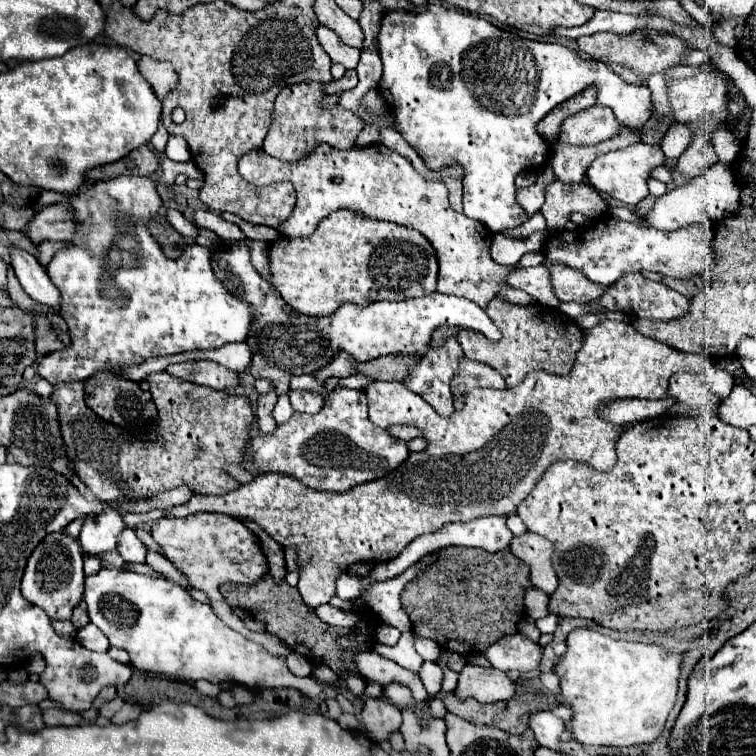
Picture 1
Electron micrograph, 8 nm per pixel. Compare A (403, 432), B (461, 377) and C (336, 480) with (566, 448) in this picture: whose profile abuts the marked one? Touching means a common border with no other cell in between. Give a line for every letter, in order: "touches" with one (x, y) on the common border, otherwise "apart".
A: touches (407, 425)
B: touches (478, 387)
C: touches (330, 490)

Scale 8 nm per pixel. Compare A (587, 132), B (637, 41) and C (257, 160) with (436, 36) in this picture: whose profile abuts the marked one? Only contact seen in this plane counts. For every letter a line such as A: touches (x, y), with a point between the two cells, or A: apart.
A: touches (612, 111)
B: touches (598, 61)
C: touches (478, 221)

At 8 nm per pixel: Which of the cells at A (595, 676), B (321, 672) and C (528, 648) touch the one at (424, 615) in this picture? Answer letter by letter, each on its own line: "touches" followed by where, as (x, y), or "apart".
A: apart
B: apart
C: touches (500, 639)

